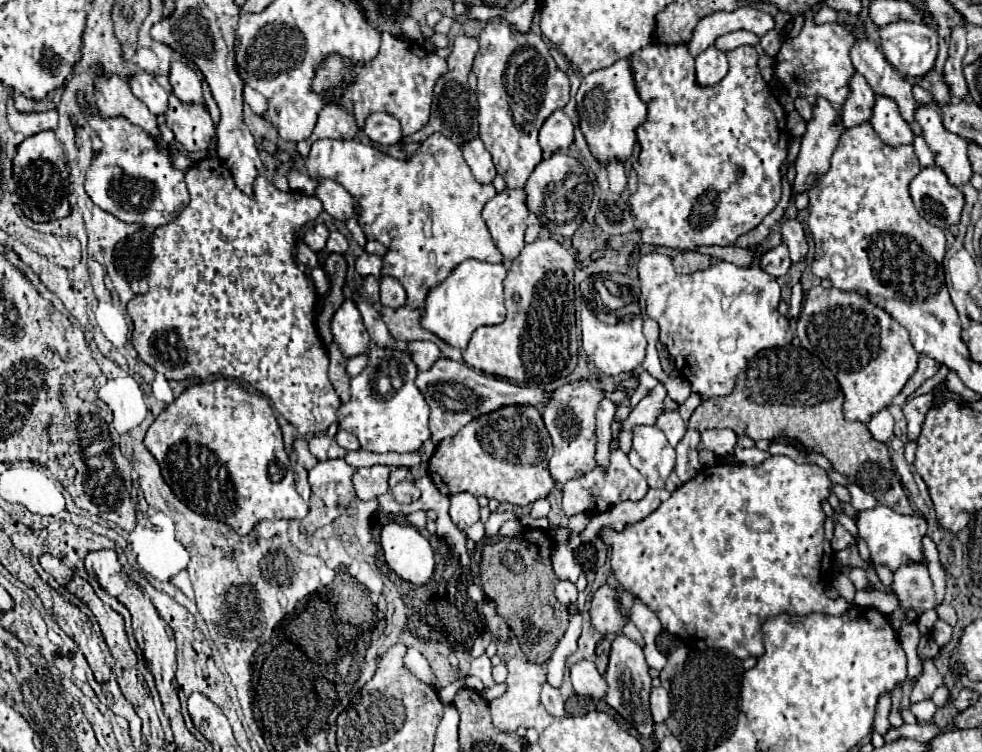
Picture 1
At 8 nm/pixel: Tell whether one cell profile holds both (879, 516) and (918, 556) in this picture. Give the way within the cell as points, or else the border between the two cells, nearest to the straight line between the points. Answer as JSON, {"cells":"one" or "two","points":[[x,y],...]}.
{"cells":"one","points":[[897,533]]}

